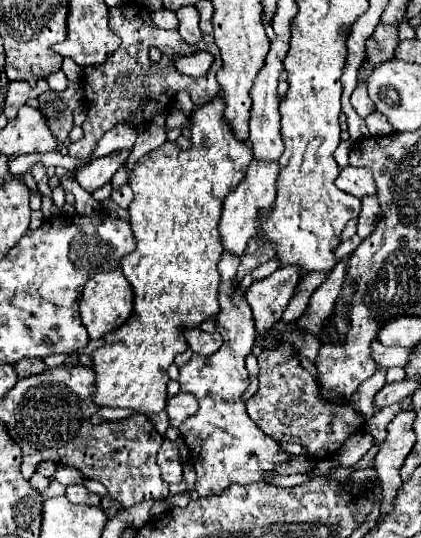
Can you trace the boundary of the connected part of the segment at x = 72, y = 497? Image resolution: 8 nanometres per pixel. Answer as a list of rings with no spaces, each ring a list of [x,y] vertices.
[[[76,484],[76,486],[68,486],[66,488],[66,498],[72,504],[86,504],[86,506],[98,506],[102,510],[106,510],[108,506],[112,506],[114,502],[110,498],[100,498],[92,492],[88,492],[88,488],[84,484]]]

